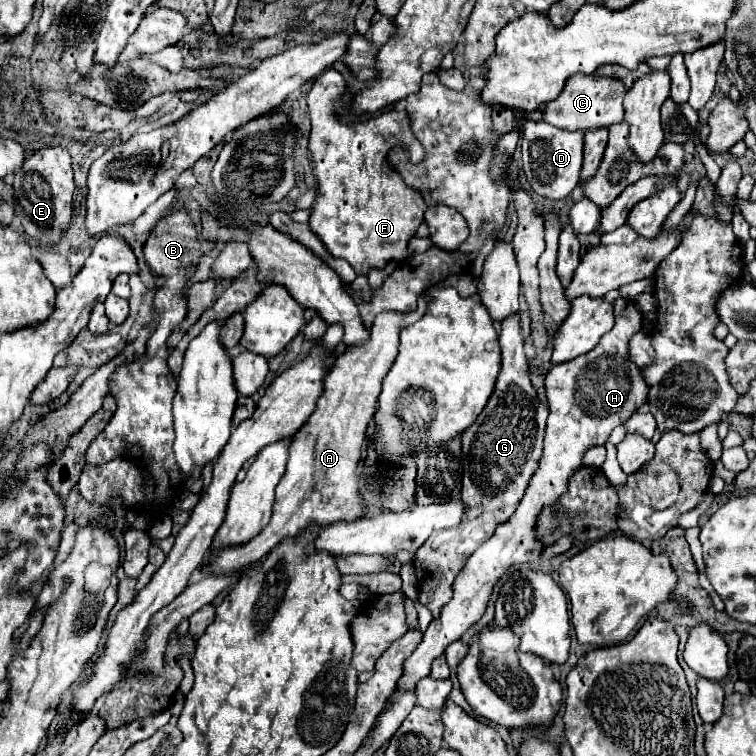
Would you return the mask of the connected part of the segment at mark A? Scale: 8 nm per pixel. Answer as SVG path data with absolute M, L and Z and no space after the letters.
M382 312L370 328L370 340L360 346L350 346L336 360L324 380L324 392L318 398L316 410L290 442L290 460L286 472L276 486L274 512L268 526L244 546L222 550L210 562L212 574L230 574L242 566L262 560L284 538L296 536L308 524L326 526L338 520L354 522L366 516L366 500L358 488L358 466L362 460L362 444L366 442L366 426L378 408L382 380L392 368L398 354L400 320L404 314Z

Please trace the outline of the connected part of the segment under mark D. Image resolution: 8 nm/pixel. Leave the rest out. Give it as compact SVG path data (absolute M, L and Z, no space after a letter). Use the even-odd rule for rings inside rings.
M526 120L522 128L522 170L530 188L550 200L566 198L576 186L582 170L582 132L568 132L554 128L542 120Z

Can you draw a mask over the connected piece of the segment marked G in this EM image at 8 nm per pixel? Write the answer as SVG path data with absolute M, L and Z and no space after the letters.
M510 316L510 320L502 322L502 368L496 378L496 388L478 420L462 432L462 500L466 504L462 522L458 524L458 528L434 532L414 554L418 600L432 612L434 618L450 600L452 582L462 570L468 556L474 552L474 548L478 548L494 534L498 524L506 522L512 516L540 464L548 408L538 402L536 390L530 384L524 340L520 336L518 320L520 316Z

